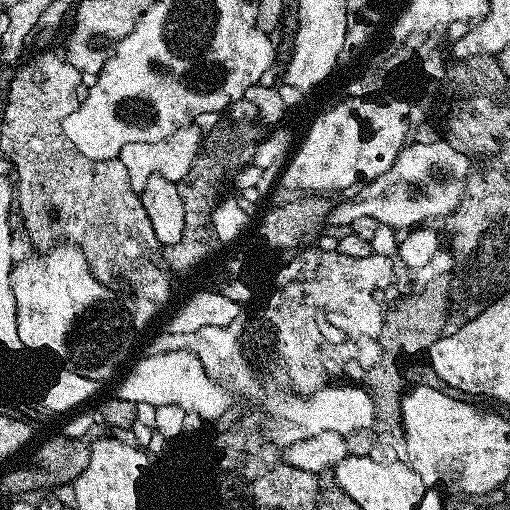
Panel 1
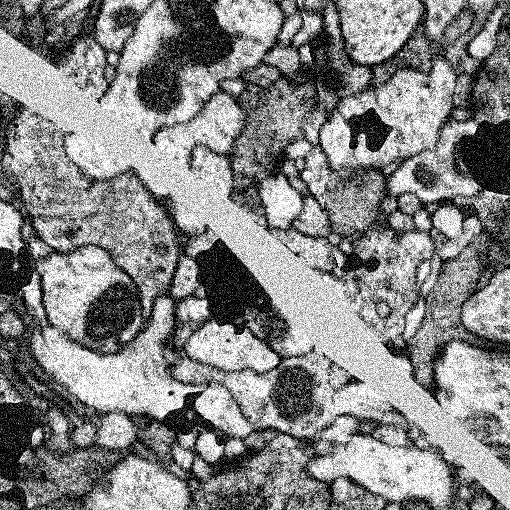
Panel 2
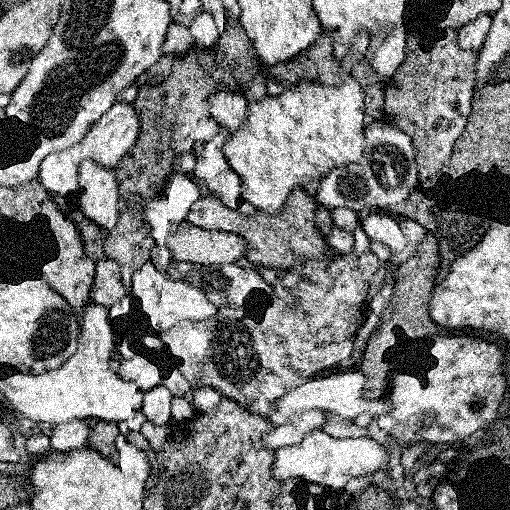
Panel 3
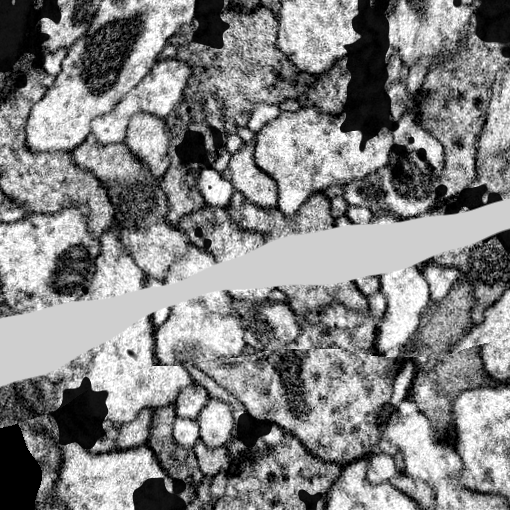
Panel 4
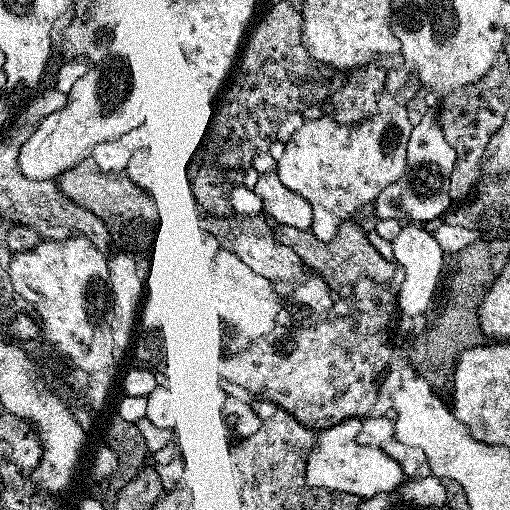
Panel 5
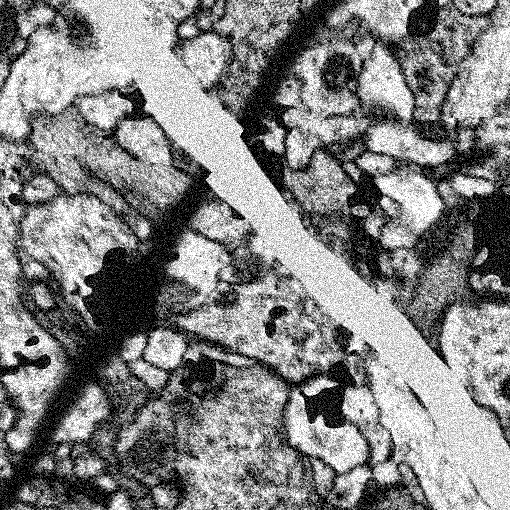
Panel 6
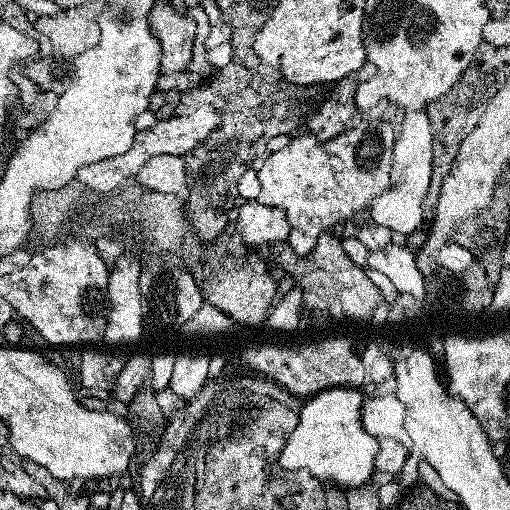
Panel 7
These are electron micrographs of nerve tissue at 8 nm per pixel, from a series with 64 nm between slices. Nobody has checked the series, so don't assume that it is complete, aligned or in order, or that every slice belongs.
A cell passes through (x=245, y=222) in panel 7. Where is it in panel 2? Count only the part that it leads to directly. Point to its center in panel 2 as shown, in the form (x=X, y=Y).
(x=314, y=176)

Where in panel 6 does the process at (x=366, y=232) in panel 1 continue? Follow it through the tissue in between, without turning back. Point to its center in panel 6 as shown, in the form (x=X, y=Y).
(x=372, y=164)

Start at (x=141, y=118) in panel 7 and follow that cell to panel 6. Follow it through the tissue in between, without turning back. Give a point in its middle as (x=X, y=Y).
(x=189, y=31)

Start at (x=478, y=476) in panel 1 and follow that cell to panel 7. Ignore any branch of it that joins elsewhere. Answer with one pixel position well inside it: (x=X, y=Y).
(x=499, y=347)

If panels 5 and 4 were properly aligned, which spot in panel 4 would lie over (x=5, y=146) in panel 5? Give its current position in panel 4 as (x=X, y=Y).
(x=7, y=123)

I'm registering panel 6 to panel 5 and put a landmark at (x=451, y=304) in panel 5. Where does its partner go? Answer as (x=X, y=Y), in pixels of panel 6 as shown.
(x=439, y=253)

